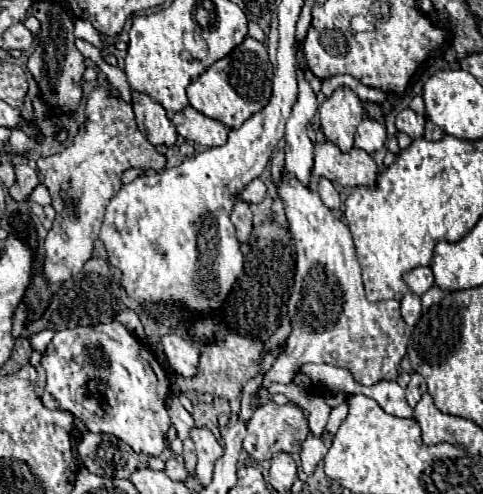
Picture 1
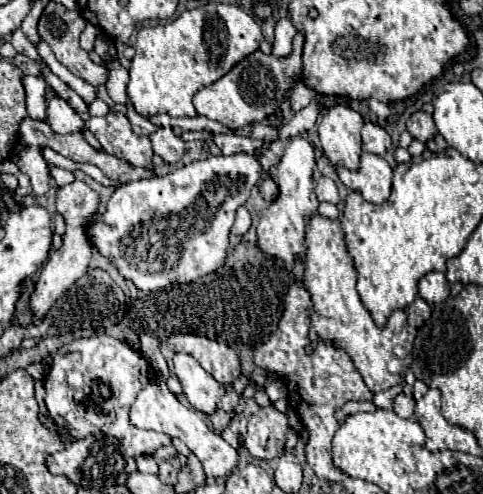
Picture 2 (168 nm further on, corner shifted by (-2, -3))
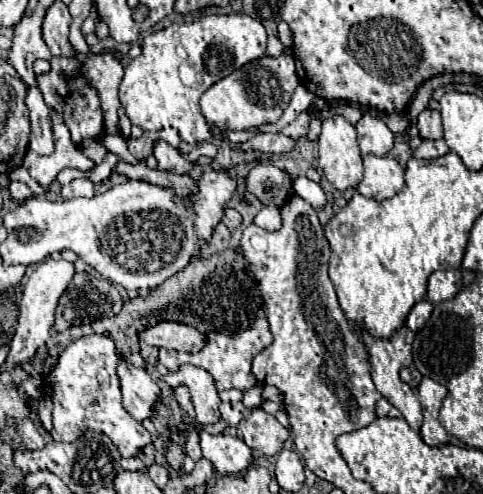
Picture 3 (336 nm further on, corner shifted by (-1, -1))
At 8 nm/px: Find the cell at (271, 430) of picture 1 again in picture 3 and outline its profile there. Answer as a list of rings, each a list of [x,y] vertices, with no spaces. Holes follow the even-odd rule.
[[[253,408],[251,416],[243,422],[241,434],[249,448],[259,450],[265,456],[279,454],[283,450],[283,444],[289,440],[289,430],[283,428],[263,408]]]

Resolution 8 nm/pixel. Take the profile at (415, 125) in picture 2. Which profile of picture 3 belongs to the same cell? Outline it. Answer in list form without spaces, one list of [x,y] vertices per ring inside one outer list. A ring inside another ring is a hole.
[[[425,108],[419,116],[417,116],[417,130],[421,138],[429,138],[429,140],[437,140],[443,136],[443,128],[441,128],[441,116],[437,110]]]

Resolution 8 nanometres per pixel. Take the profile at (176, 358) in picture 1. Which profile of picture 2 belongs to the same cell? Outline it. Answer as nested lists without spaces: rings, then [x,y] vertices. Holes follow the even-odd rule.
[[[184,352],[174,354],[174,372],[182,384],[184,396],[190,402],[190,406],[204,414],[214,414],[218,408],[218,400],[228,390],[242,394],[242,390],[250,382],[242,374],[232,384],[218,384],[192,356],[186,356]]]

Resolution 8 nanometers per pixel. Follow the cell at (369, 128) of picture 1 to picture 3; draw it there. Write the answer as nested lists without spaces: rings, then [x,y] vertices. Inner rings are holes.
[[[369,112],[363,114],[363,118],[355,124],[355,128],[363,156],[365,154],[385,156],[393,148],[393,132]]]

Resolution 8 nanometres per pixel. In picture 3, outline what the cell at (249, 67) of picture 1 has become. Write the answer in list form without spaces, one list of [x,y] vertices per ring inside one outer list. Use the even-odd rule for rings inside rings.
[[[285,48],[281,56],[271,58],[263,56],[253,62],[247,62],[239,70],[231,72],[227,78],[215,82],[199,100],[201,112],[209,122],[215,122],[223,130],[243,130],[253,128],[265,122],[277,122],[283,114],[283,108],[289,104],[299,78],[295,72],[295,60],[291,48]]]

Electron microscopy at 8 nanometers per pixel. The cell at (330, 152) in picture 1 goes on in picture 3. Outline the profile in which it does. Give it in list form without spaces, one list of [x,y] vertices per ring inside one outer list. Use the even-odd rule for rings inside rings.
[[[365,156],[363,158],[365,176],[357,184],[357,192],[365,198],[373,198],[377,202],[385,198],[393,198],[403,186],[403,168],[395,158],[389,156]]]

